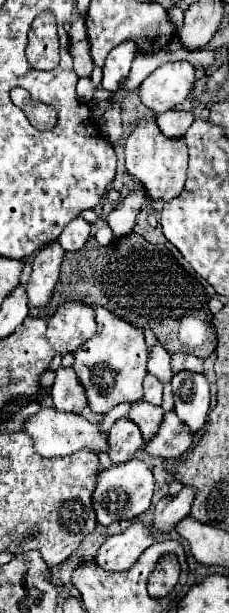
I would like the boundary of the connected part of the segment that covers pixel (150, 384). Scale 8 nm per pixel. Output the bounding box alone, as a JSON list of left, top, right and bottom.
[144,374,162,406]

